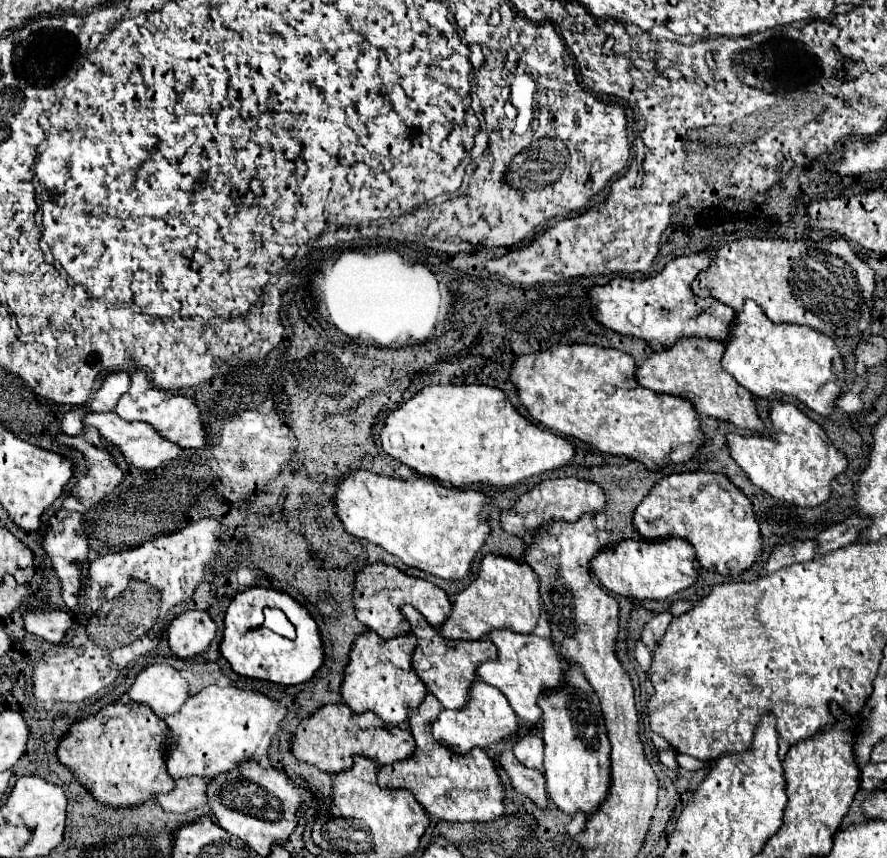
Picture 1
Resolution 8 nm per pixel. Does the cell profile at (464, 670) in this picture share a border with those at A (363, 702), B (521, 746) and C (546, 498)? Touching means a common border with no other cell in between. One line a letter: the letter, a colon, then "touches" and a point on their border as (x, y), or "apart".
A: touches (410, 663)
B: apart
C: apart

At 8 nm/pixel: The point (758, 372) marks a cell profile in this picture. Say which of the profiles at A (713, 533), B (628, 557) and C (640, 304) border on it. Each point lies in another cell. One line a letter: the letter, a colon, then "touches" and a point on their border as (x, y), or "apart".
A: apart
B: apart
C: touches (730, 327)

